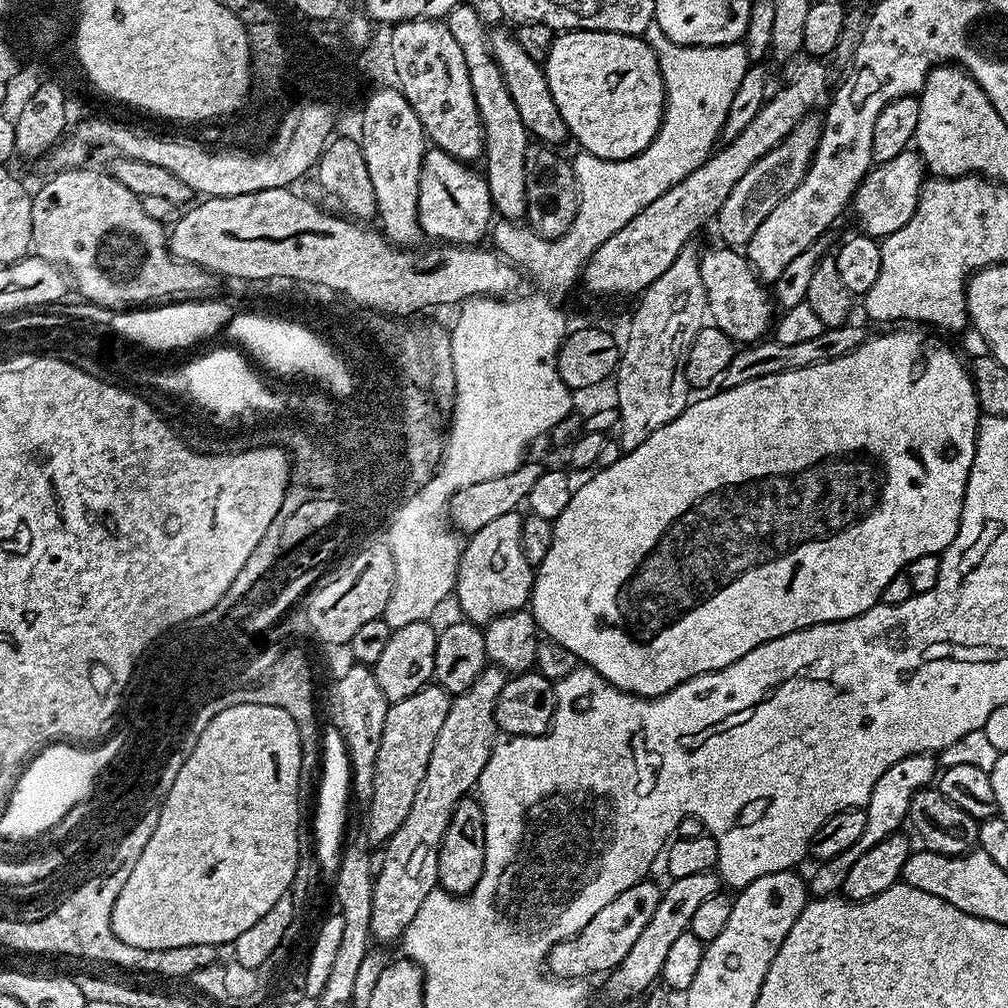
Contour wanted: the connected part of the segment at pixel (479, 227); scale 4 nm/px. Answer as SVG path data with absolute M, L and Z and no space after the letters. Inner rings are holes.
M429 147L424 153L420 182L418 184L418 212L420 214L420 231L425 237L433 236L433 241L446 244L466 244L476 246L480 240L489 235L494 223L494 205L490 198L488 181L483 175L475 172L474 167L465 161L456 160L440 147Z

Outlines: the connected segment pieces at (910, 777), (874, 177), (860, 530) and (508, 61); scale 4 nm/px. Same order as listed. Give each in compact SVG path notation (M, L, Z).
M927 752L907 756L894 762L894 766L890 766L890 770L886 770L886 774L882 774L882 778L878 778L878 782L874 782L874 790L870 790L870 798L864 808L866 830L862 830L860 842L850 850L843 852L842 855L836 856L832 860L825 860L817 867L820 869L813 874L812 880L810 876L810 892L813 897L836 896L846 878L846 870L850 870L850 866L854 866L854 862L858 862L858 858L862 858L862 854L866 854L866 850L870 850L870 846L878 846L878 842L882 842L882 838L901 831L905 827L914 794L920 788L929 787L937 779L936 760L935 755Z
M912 150L898 154L898 158L890 158L890 162L882 162L869 168L864 181L857 186L850 205L851 211L856 211L859 231L865 236L883 238L894 234L894 230L902 230L902 226L910 222L910 214L914 214L918 206L925 179L924 162Z
M888 332L885 336L874 337L873 340L872 337L865 339L862 346L858 346L850 354L837 360L806 366L802 370L770 374L766 378L754 378L754 382L742 382L742 386L725 387L723 391L716 392L713 396L698 401L697 404L696 401L689 403L682 415L674 418L666 426L662 426L654 434L650 434L650 438L646 438L646 442L642 442L642 446L638 446L632 452L625 452L622 459L614 462L614 466L593 471L591 473L593 476L581 488L579 485L570 506L566 510L562 510L559 521L553 523L554 542L552 548L534 572L530 611L536 619L537 629L547 639L562 642L562 646L566 646L566 650L574 650L576 659L581 665L593 668L602 678L609 680L615 688L619 688L622 692L631 692L634 696L645 698L661 696L674 690L690 678L700 676L704 672L717 672L734 662L738 662L738 658L750 654L750 650L754 650L774 638L782 638L786 634L809 628L815 624L832 624L836 620L860 616L875 604L880 603L882 590L886 590L886 585L890 583L890 578L894 578L894 574L905 571L908 564L914 562L914 558L922 558L926 554L943 554L958 534L960 515L966 494L966 482L976 453L976 431L980 425L982 413L980 400L976 396L976 388L972 385L972 373L950 349L928 348L924 352L924 340L918 333Z
M512 32L491 33L492 57L496 65L502 70L502 78L506 82L506 90L510 90L510 98L514 98L514 106L518 106L518 115L526 126L526 130L537 141L548 146L560 146L565 139L569 139L570 133L558 106L554 102L554 94L550 92L548 78L544 73L544 65L535 60L519 45L517 37Z

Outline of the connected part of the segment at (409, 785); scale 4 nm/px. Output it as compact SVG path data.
M432 682L427 688L418 690L418 694L410 694L410 698L402 698L402 702L389 707L386 726L382 726L382 746L378 746L378 758L374 766L372 796L366 802L368 813L364 816L364 832L368 835L369 845L386 845L405 821L452 701L453 697L447 690Z

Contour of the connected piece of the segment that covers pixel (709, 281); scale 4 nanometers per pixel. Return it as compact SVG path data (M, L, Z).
M719 246L713 252L705 251L700 257L702 286L708 288L708 316L711 323L722 329L732 341L741 345L763 340L774 324L774 296L766 289L752 267L747 255L732 246Z

